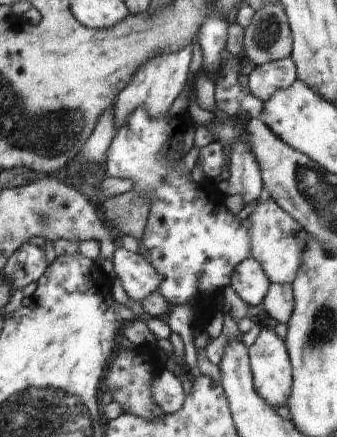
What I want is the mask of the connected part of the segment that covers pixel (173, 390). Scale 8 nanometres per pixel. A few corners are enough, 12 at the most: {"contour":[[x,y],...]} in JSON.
{"contour":[[163,370],[154,379],[152,397],[165,414],[185,404],[180,378]]}

